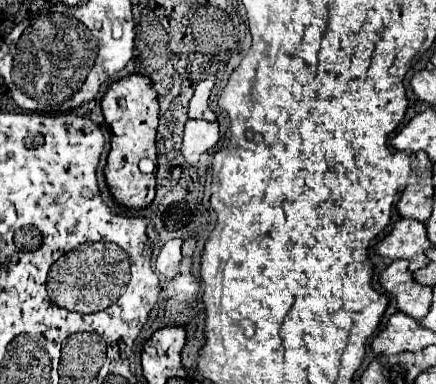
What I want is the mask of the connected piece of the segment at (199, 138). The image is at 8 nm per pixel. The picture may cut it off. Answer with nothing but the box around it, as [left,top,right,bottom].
[182,119,218,163]

